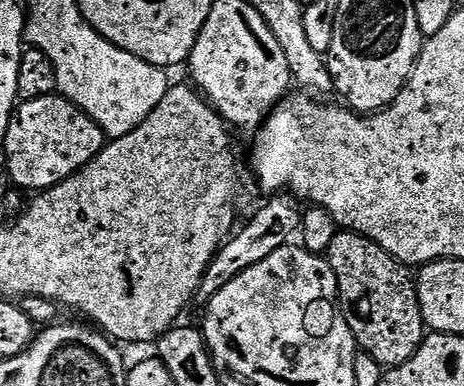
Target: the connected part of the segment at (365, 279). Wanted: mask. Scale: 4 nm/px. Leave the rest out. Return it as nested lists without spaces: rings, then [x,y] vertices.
[[[342,230],[324,255],[336,272],[338,296],[350,319],[354,339],[384,368],[399,366],[420,348],[428,327],[420,312],[415,275],[405,262],[397,262],[380,244],[352,230]]]

